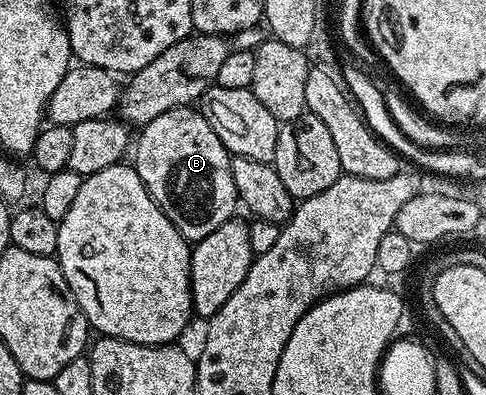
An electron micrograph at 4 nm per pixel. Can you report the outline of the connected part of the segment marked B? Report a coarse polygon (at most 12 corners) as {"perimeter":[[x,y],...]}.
{"perimeter":[[193,106],[140,132],[131,163],[186,240],[239,204],[230,152]]}

